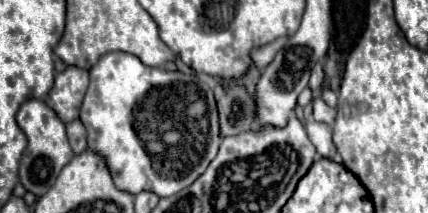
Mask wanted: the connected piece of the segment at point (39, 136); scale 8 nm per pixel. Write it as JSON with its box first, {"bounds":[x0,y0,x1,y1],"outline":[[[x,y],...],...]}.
{"bounds":[16,99,74,197],"outline":[[[38,99],[26,101],[20,107],[16,121],[28,139],[28,147],[26,147],[26,151],[22,155],[22,163],[20,163],[20,183],[24,185],[26,191],[34,193],[36,197],[42,197],[56,183],[60,169],[64,169],[64,165],[74,157],[74,153],[68,145],[68,139],[66,139],[64,123],[56,117],[56,113],[48,105],[44,105]]]}

